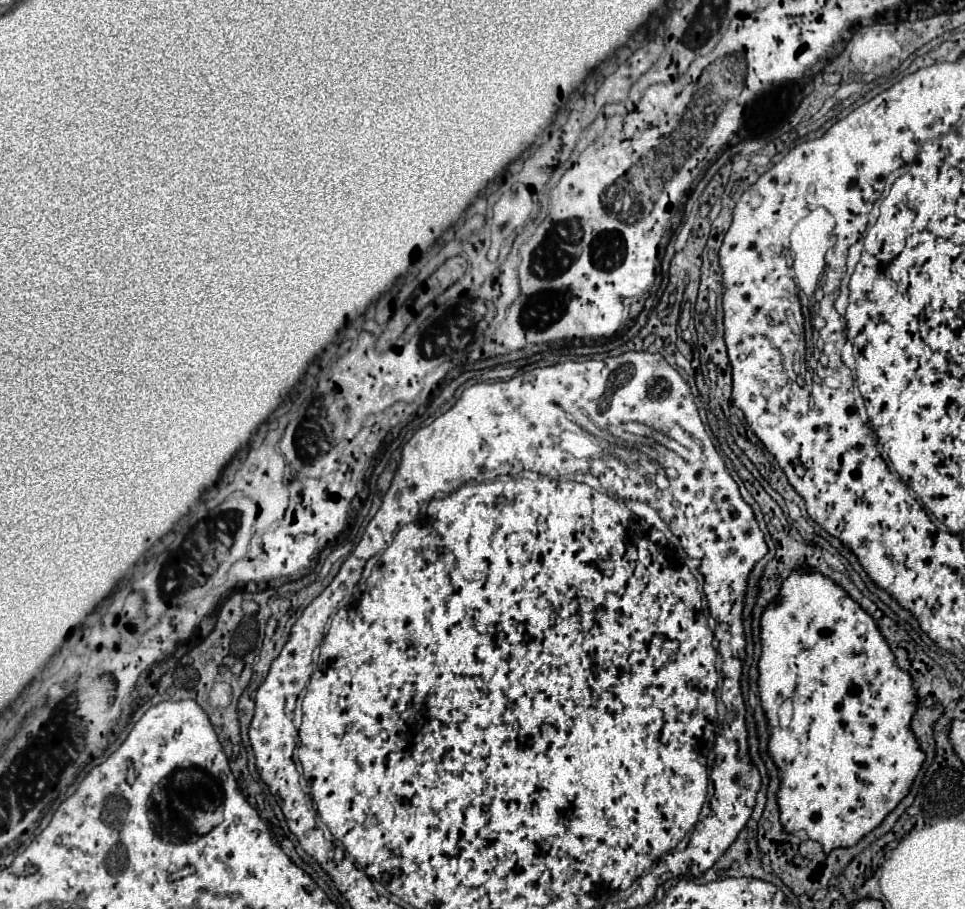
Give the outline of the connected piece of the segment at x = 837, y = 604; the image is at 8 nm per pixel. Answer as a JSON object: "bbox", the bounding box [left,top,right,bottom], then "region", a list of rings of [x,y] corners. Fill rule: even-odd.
{"bbox":[758,567,926,853],"region":[[[798,567],[794,569],[788,579],[782,581],[782,589],[778,591],[778,601],[774,605],[766,605],[760,617],[760,643],[762,643],[762,655],[758,661],[758,689],[760,689],[760,701],[762,709],[768,721],[770,729],[770,741],[768,741],[768,755],[772,757],[774,765],[780,769],[780,789],[776,795],[776,803],[780,809],[780,823],[786,833],[796,833],[796,831],[806,831],[808,839],[818,841],[826,853],[840,849],[840,847],[850,847],[856,845],[860,839],[864,839],[870,831],[874,831],[890,811],[896,809],[896,805],[910,793],[910,787],[926,759],[926,753],[920,749],[920,741],[910,729],[910,721],[916,713],[918,707],[918,697],[916,689],[912,683],[912,677],[908,671],[900,669],[896,665],[896,657],[892,649],[886,645],[886,639],[882,633],[878,633],[876,621],[836,583],[830,581],[826,575],[818,573],[816,569],[810,567]],[[792,699],[794,703],[794,715],[788,727],[778,725],[778,709],[780,705]]]}

